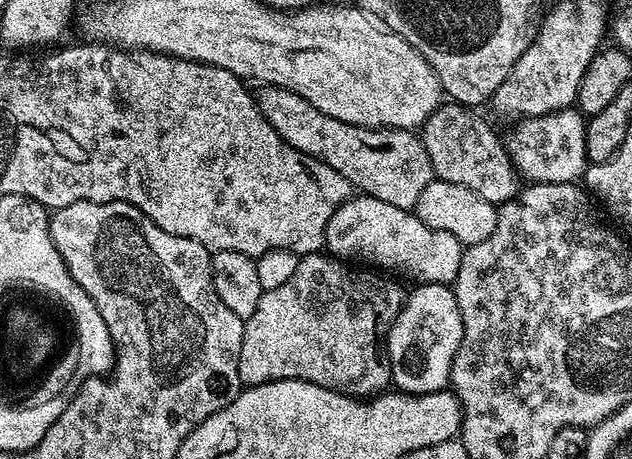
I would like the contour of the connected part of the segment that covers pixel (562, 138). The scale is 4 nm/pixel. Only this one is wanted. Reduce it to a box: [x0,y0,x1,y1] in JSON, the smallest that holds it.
[504,107,588,184]

